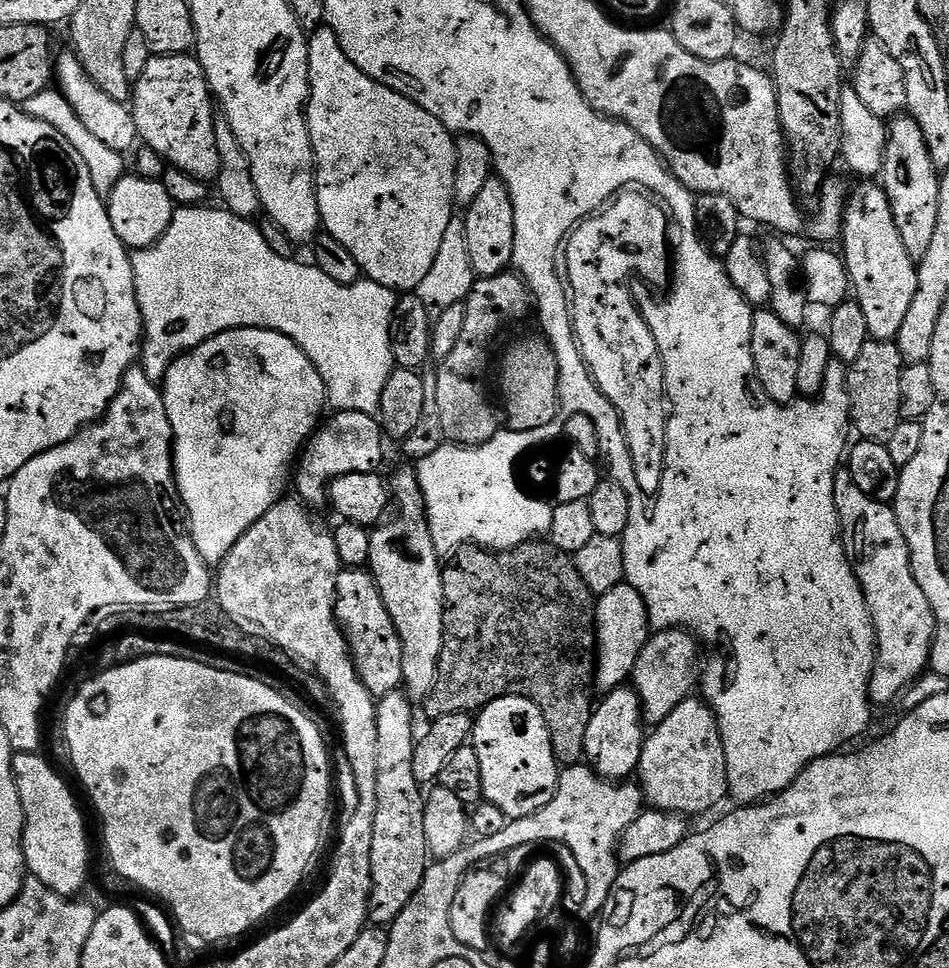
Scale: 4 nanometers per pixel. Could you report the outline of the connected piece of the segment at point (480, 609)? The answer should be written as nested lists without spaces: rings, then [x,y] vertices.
[[[540,538],[504,551],[465,546],[455,550],[443,574],[444,637],[436,685],[432,687],[432,695],[422,704],[427,719],[434,721],[440,716],[463,712],[476,714],[498,698],[521,696],[542,710],[557,765],[581,763],[584,760],[586,726],[594,707],[596,600],[586,582],[582,582],[575,559]]]

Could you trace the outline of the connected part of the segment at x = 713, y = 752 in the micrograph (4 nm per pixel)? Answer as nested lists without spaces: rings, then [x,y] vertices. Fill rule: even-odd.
[[[703,699],[683,700],[670,718],[647,733],[638,769],[638,783],[645,801],[653,809],[678,812],[685,818],[693,818],[726,796],[728,767],[722,734],[715,714]]]

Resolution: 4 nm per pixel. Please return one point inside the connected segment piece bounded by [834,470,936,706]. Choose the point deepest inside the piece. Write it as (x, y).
(905, 626)

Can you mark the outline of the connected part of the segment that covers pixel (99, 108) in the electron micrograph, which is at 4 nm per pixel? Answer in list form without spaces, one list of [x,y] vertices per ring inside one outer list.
[[[67,51],[61,56],[59,53],[54,60],[54,80],[58,85],[58,91],[66,98],[66,102],[70,102],[74,114],[78,114],[78,122],[82,122],[82,126],[86,126],[90,134],[95,134],[101,140],[102,146],[110,146],[110,150],[114,150],[117,154],[128,151],[131,153],[138,144],[131,107],[125,101],[110,98],[106,90],[98,90],[98,86],[86,74],[75,51]]]

